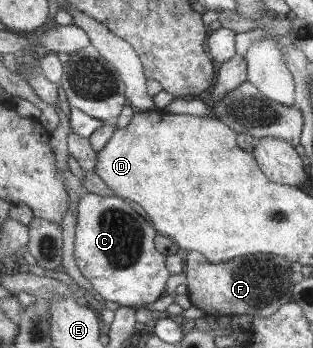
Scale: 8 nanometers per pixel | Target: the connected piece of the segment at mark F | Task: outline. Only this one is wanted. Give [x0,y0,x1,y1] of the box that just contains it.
[184,252,295,317]

